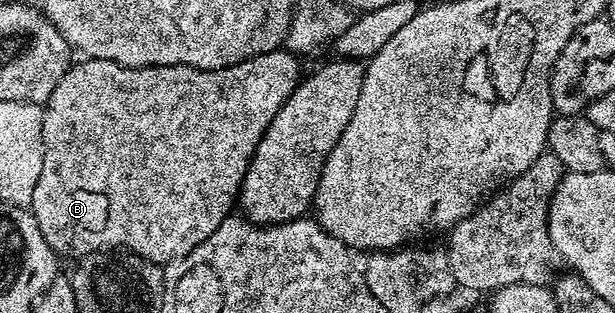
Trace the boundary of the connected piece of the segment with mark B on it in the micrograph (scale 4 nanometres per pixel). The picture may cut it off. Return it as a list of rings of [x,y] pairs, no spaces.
[[[278,48],[266,54],[245,59],[233,66],[219,70],[198,70],[191,66],[120,66],[111,60],[85,58],[77,60],[65,71],[63,80],[55,84],[55,92],[51,92],[49,101],[43,106],[43,172],[39,172],[39,180],[35,184],[31,213],[39,232],[46,244],[58,256],[80,260],[86,254],[98,252],[128,252],[148,262],[164,264],[174,262],[177,258],[187,256],[225,218],[230,217],[235,199],[241,193],[241,181],[253,159],[255,148],[275,112],[293,94],[298,82],[302,81],[302,59],[288,48]]]

